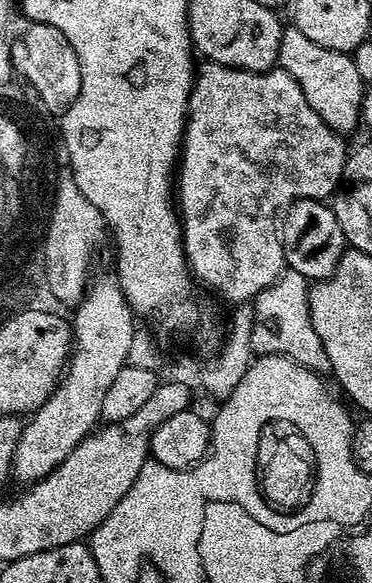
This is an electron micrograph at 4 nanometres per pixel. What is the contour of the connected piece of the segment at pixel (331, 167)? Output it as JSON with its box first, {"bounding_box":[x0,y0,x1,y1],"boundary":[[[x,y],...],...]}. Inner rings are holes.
{"bounding_box":[177,62,349,306],"boundary":[[[203,62],[198,65],[195,84],[191,87],[191,97],[187,107],[187,127],[183,129],[181,151],[177,161],[177,211],[183,225],[183,252],[187,255],[187,267],[191,275],[204,289],[212,288],[231,306],[254,301],[259,291],[278,279],[284,272],[283,238],[281,235],[281,217],[295,200],[326,201],[334,197],[340,180],[343,179],[343,167],[349,155],[348,145],[343,145],[344,137],[330,128],[321,118],[305,94],[301,94],[301,86],[281,67],[270,68],[268,72],[246,72],[240,68],[227,68],[223,64]]]}

